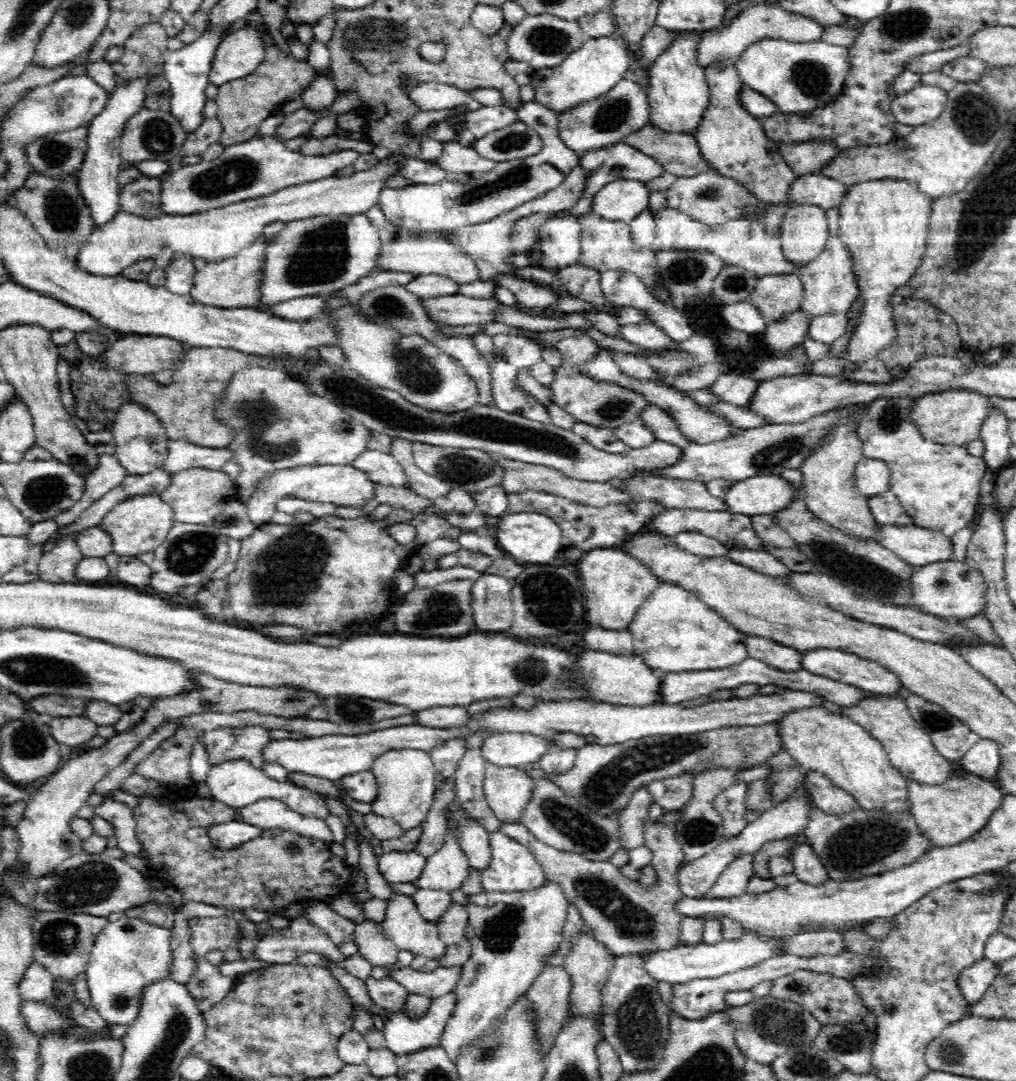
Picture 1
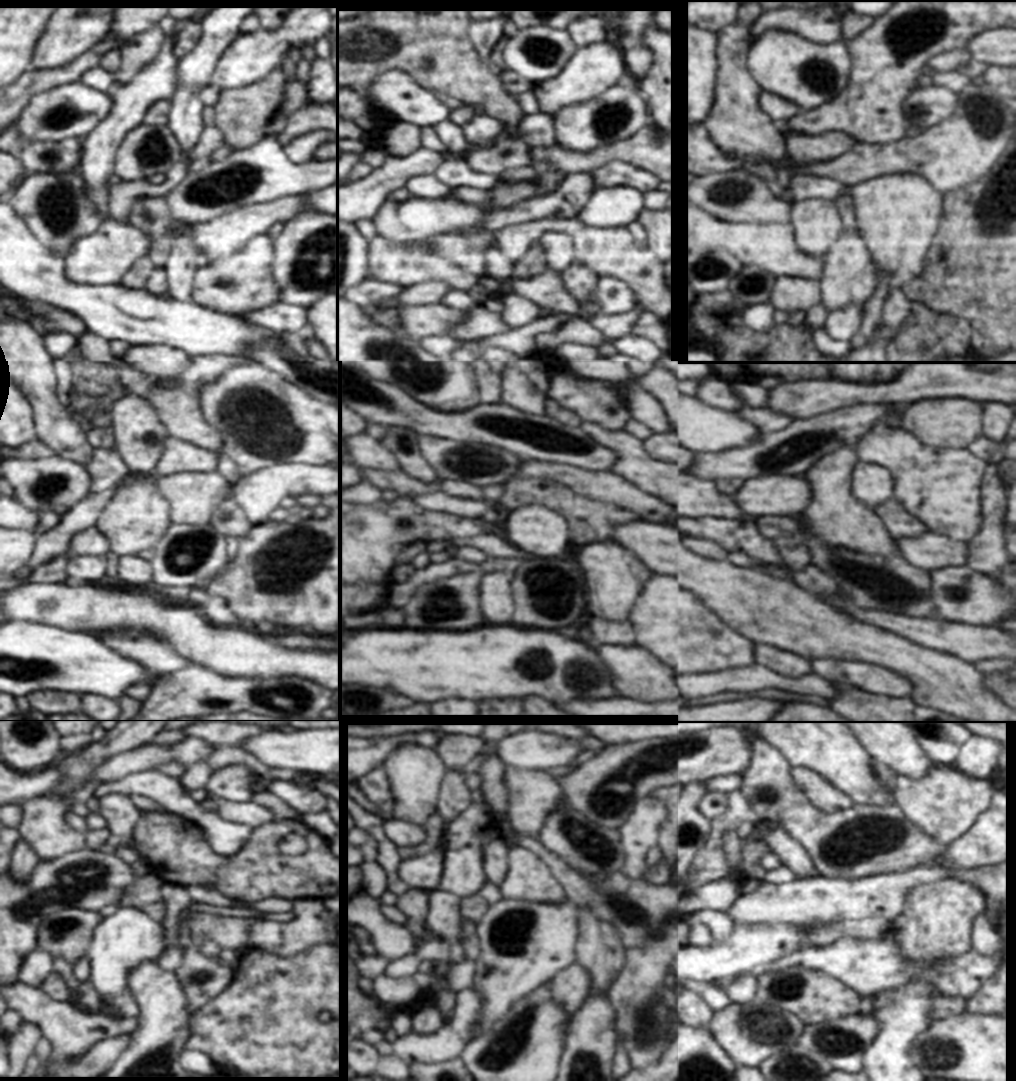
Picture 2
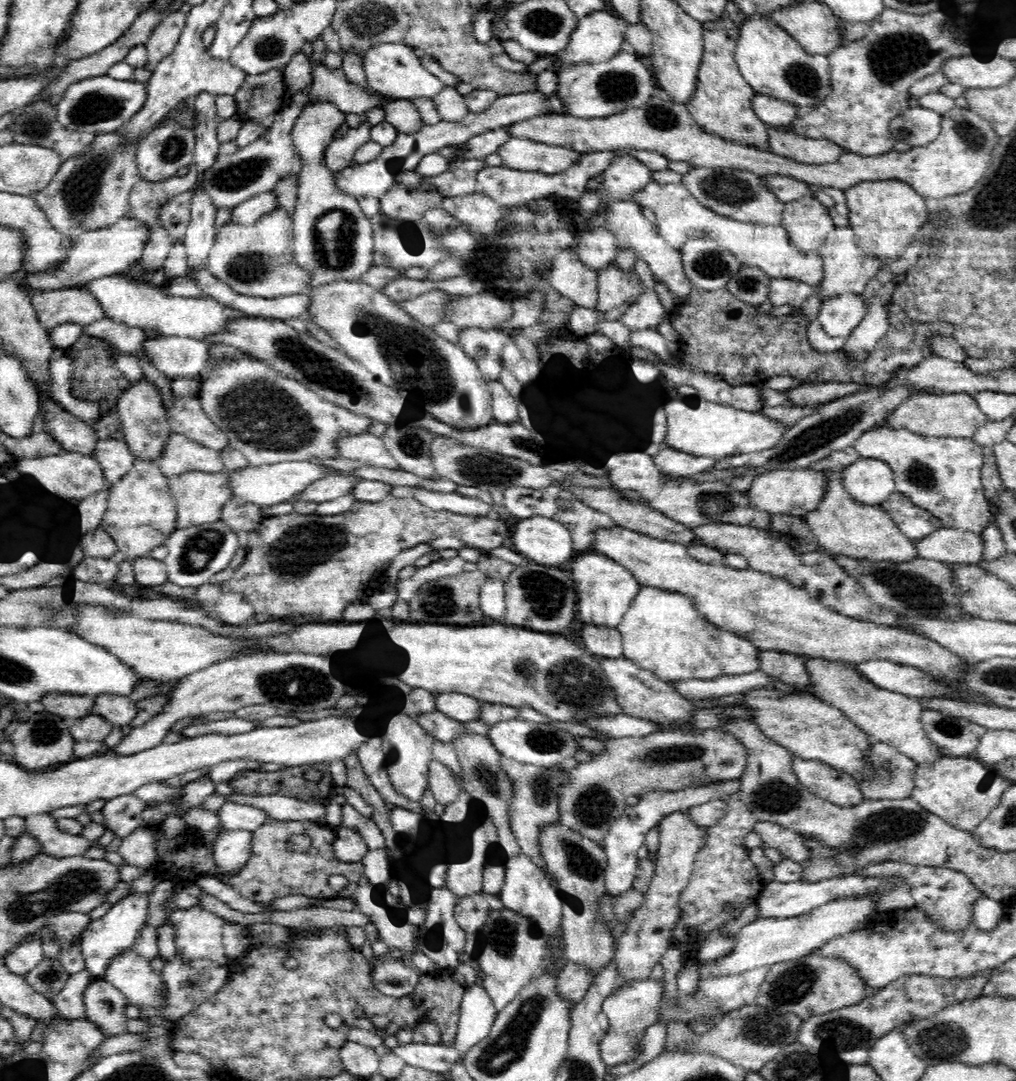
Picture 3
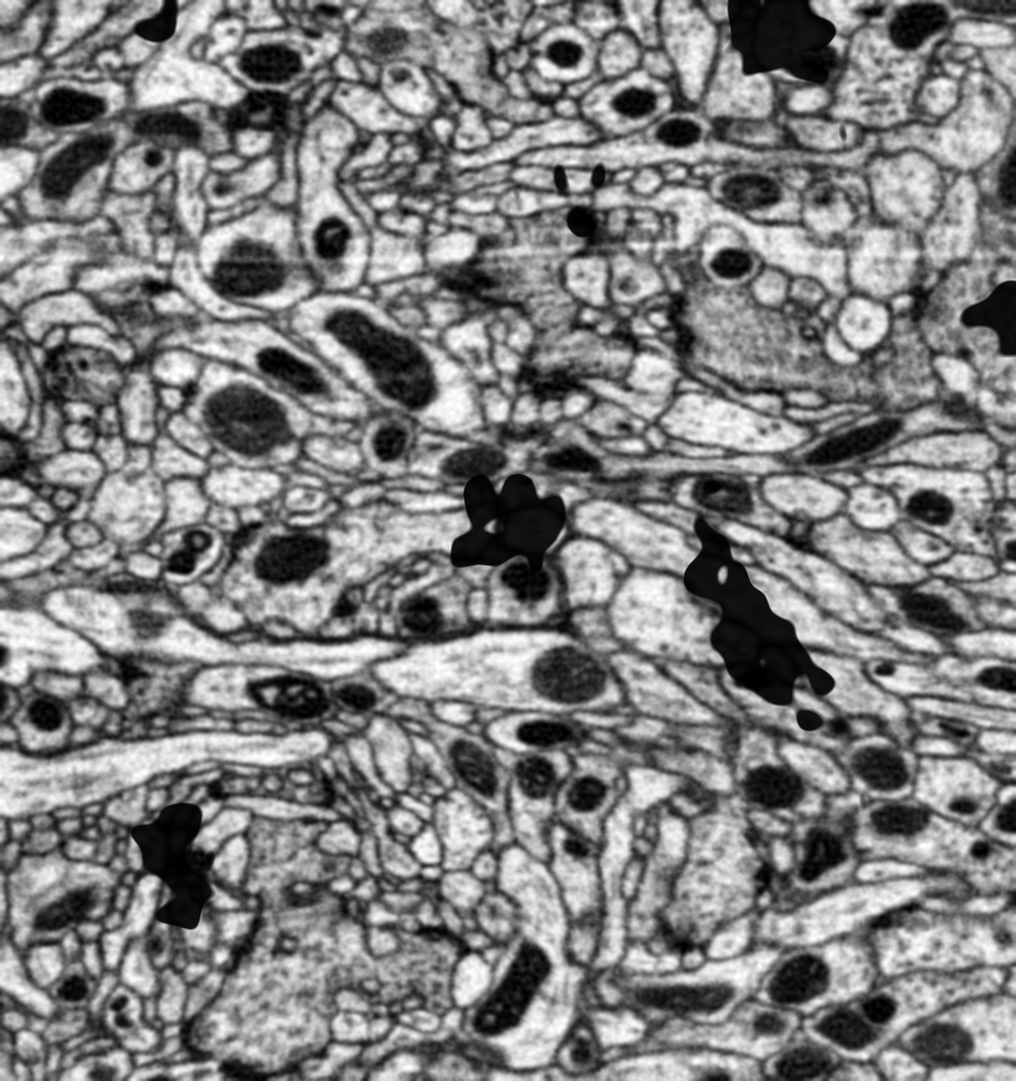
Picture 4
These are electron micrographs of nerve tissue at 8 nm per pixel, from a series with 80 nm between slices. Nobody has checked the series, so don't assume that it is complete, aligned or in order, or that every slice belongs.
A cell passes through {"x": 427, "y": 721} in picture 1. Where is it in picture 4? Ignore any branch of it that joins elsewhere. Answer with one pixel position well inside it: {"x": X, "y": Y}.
{"x": 458, "y": 713}

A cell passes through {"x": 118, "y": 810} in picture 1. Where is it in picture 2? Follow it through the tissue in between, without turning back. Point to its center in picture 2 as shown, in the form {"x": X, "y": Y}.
{"x": 118, "y": 810}

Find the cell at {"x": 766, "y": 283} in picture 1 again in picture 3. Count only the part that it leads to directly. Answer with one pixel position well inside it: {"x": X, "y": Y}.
{"x": 783, "y": 291}

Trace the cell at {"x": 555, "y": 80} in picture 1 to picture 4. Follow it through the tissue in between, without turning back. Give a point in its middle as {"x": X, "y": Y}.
{"x": 620, "y": 52}

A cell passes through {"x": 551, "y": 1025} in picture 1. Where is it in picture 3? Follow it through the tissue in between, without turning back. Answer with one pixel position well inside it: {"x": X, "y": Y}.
{"x": 573, "y": 983}

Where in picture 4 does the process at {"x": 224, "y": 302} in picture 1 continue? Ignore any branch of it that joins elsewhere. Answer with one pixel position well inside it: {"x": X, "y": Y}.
{"x": 253, "y": 261}

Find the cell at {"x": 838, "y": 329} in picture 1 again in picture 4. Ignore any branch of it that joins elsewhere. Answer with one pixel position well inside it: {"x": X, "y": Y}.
{"x": 862, "y": 325}

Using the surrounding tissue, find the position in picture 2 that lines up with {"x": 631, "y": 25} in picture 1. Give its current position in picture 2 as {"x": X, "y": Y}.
{"x": 624, "y": 35}

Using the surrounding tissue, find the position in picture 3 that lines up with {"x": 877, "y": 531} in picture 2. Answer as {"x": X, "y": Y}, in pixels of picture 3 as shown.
{"x": 880, "y": 524}

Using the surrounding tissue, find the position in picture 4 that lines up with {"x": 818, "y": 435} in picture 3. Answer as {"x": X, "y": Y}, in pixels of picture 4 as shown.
{"x": 826, "y": 453}

